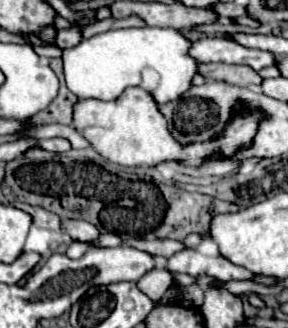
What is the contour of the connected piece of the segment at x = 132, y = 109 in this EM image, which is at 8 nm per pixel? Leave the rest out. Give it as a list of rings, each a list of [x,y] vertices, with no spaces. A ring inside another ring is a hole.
[[[130,87],[114,101],[86,99],[74,105],[74,125],[82,129],[82,135],[88,139],[88,143],[102,157],[124,167],[156,167],[164,161],[176,161],[182,167],[200,167],[204,163],[218,161],[220,157],[232,159],[238,149],[252,145],[262,117],[264,115],[258,107],[250,107],[240,101],[234,105],[232,119],[226,123],[222,135],[214,137],[214,141],[182,145],[180,141],[174,141],[154,97],[150,97],[150,93],[142,87]]]

